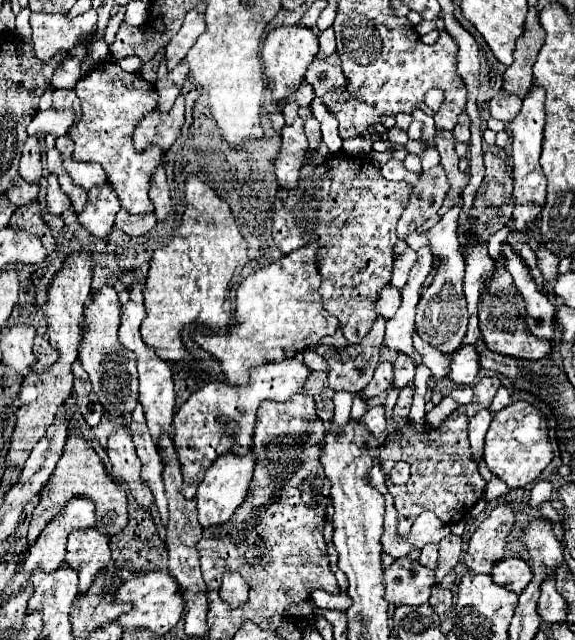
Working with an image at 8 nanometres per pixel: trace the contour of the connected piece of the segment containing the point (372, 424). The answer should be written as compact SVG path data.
M371 407L361 423L371 431L375 445L383 445L387 439L387 427L385 427L385 409L383 407Z

